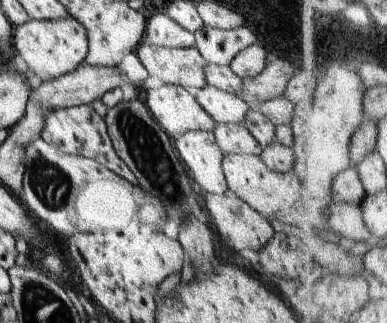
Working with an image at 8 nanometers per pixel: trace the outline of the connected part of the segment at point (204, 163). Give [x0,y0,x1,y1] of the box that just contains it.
[175,131,228,194]

